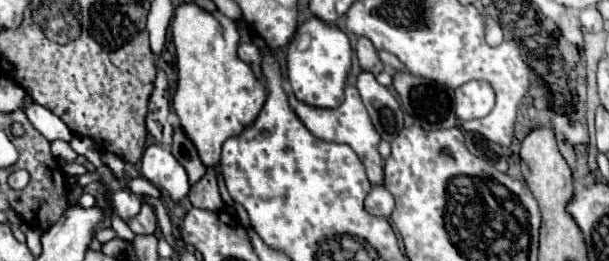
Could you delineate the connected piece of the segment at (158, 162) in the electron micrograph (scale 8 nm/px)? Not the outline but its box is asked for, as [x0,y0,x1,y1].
[125,143,189,201]

